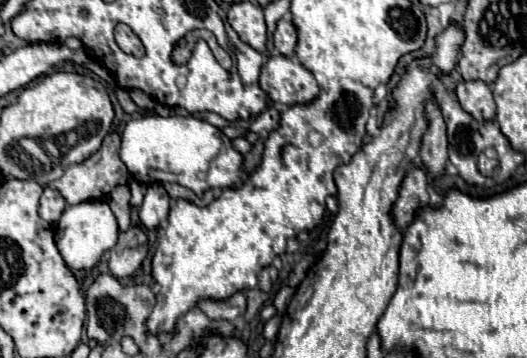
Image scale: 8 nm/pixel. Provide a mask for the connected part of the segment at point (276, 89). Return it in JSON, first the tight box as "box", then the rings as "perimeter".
{"box":[260,54,318,106],"perimeter":[[[282,54],[270,56],[260,70],[260,88],[272,98],[272,102],[294,106],[306,104],[318,96],[318,84],[310,70],[300,62]]]}

